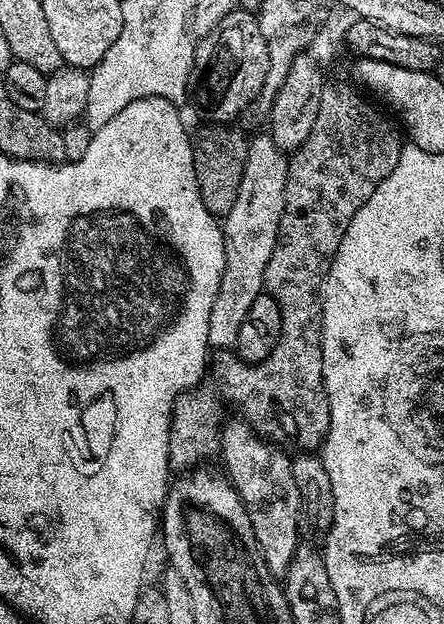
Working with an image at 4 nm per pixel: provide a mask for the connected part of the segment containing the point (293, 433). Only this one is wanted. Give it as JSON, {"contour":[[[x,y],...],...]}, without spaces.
{"contour":[[[325,82],[322,89],[322,105],[318,105],[318,118],[314,120],[314,125],[310,129],[310,137],[306,137],[306,141],[302,141],[300,148],[291,152],[288,160],[288,176],[286,177],[286,189],[284,190],[284,212],[282,213],[282,221],[278,225],[278,237],[274,245],[274,253],[266,265],[266,273],[264,274],[264,291],[270,297],[274,297],[274,301],[278,301],[278,309],[282,313],[282,333],[278,337],[278,345],[274,345],[270,357],[266,357],[260,363],[246,363],[243,359],[234,357],[233,352],[228,349],[221,350],[217,354],[220,356],[217,359],[215,356],[210,363],[210,379],[212,375],[217,389],[220,390],[221,397],[229,399],[232,403],[237,403],[248,414],[245,415],[246,422],[252,426],[253,431],[257,435],[262,435],[265,439],[275,443],[276,446],[285,449],[291,448],[291,443],[296,443],[295,450],[300,453],[319,452],[324,446],[324,439],[328,436],[328,430],[330,429],[330,405],[324,392],[324,378],[322,377],[322,305],[320,300],[322,298],[324,278],[328,276],[332,258],[338,253],[338,245],[342,241],[346,225],[350,225],[354,213],[358,213],[358,209],[368,200],[368,195],[374,190],[377,183],[380,183],[386,177],[390,177],[394,165],[398,165],[398,157],[402,146],[402,140],[396,136],[395,129],[388,124],[387,117],[379,111],[381,108],[375,102],[372,102],[373,104],[367,103],[363,97],[365,98],[351,82]]]}

